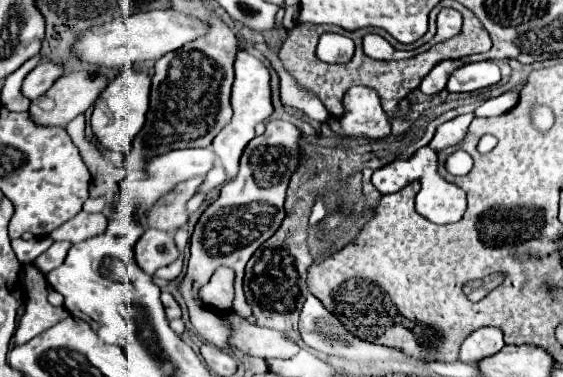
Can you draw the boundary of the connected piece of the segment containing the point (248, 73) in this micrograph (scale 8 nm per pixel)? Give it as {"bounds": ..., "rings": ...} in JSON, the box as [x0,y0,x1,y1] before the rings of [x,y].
{"bounds":[212,50,274,180],"rings":[[[240,50],[238,56],[236,56],[236,62],[234,62],[234,70],[236,70],[236,78],[234,78],[234,86],[232,86],[234,116],[232,116],[232,122],[228,126],[224,126],[222,132],[212,142],[212,150],[220,158],[220,164],[224,166],[228,180],[236,178],[236,174],[238,174],[240,156],[242,156],[246,144],[254,138],[256,122],[266,120],[274,110],[272,100],[270,100],[270,72],[262,64],[262,60],[258,60],[256,56]]]}

